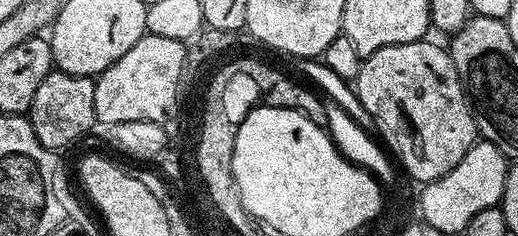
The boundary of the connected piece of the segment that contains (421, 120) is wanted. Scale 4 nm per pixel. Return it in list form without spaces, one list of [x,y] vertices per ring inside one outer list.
[[[428,42],[386,45],[386,49],[378,49],[361,62],[360,72],[354,81],[356,99],[364,106],[365,113],[376,122],[381,137],[388,142],[387,150],[396,159],[400,158],[409,177],[417,179],[420,185],[450,173],[450,169],[454,169],[462,157],[466,157],[478,139],[476,116],[472,113],[468,96],[464,94],[464,86],[460,83],[452,56],[443,46]]]

